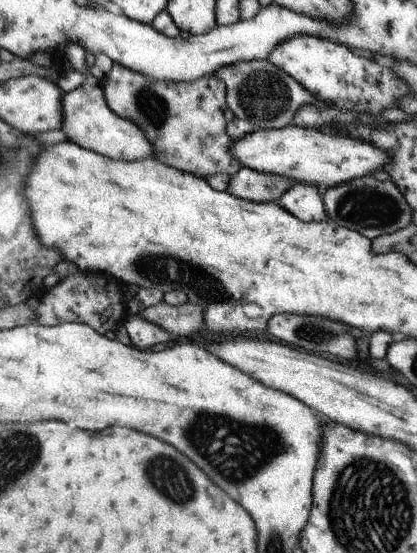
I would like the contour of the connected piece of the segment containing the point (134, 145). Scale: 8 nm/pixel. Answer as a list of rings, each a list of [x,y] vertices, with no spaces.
[[[73,43],[66,45],[64,48],[68,69],[80,71],[84,80],[74,90],[61,94],[63,120],[58,130],[62,130],[68,142],[74,143],[83,149],[98,152],[98,154],[108,156],[108,158],[138,160],[142,157],[152,157],[150,143],[140,132],[140,129],[133,122],[114,114],[106,106],[100,87],[101,81],[86,72],[84,52],[85,50],[80,45],[74,45]]]

